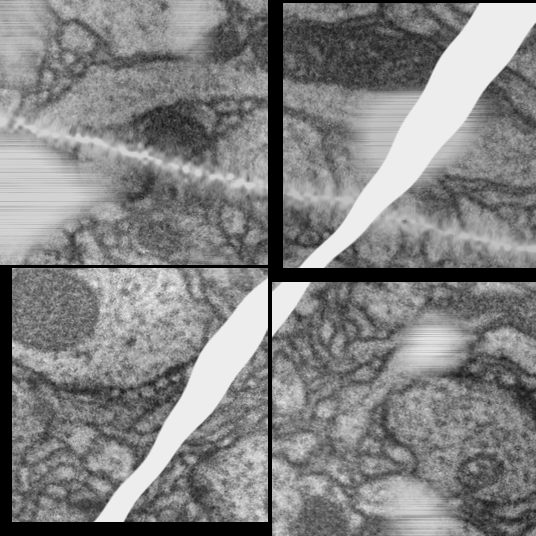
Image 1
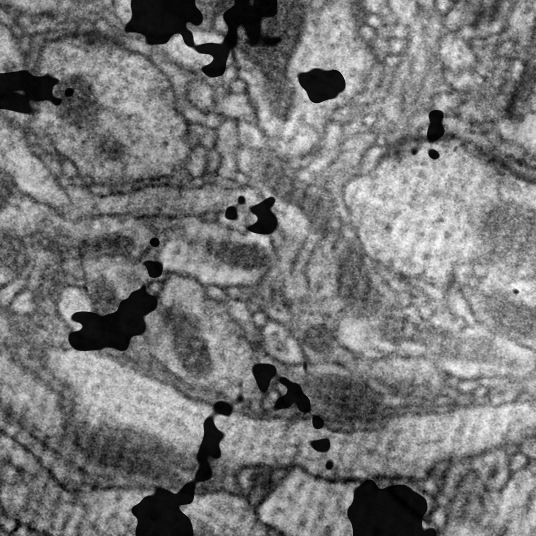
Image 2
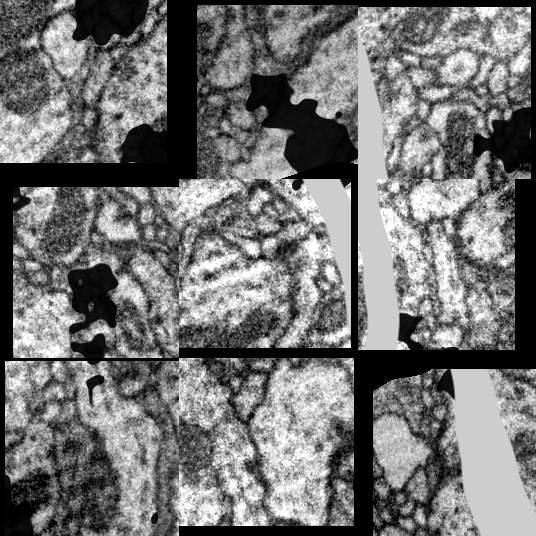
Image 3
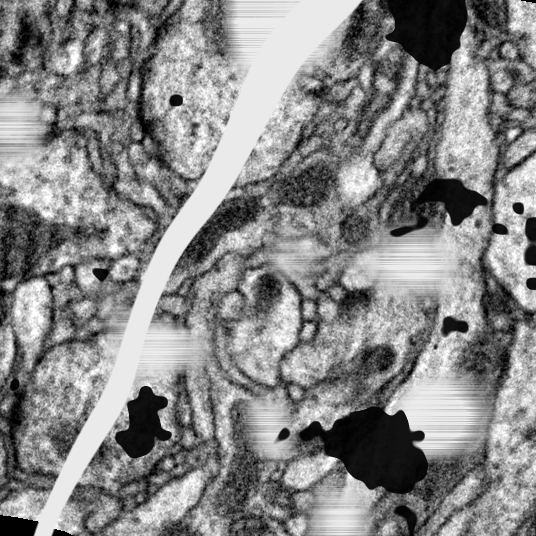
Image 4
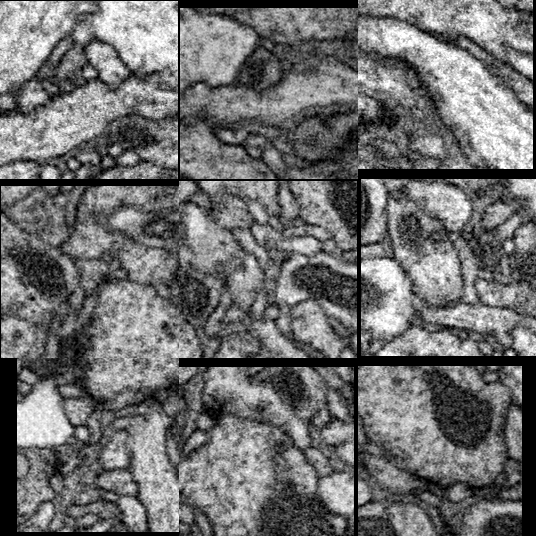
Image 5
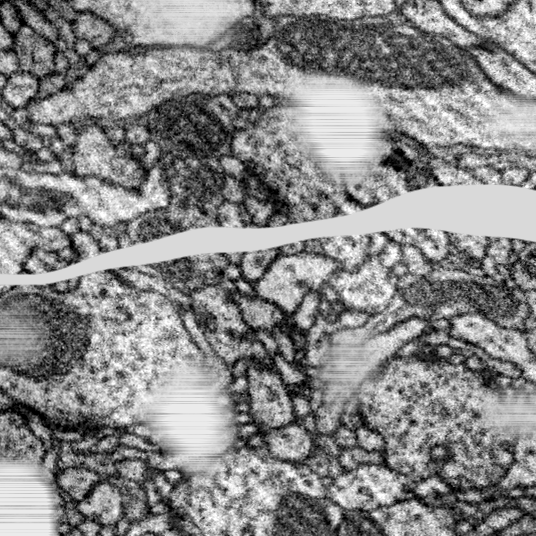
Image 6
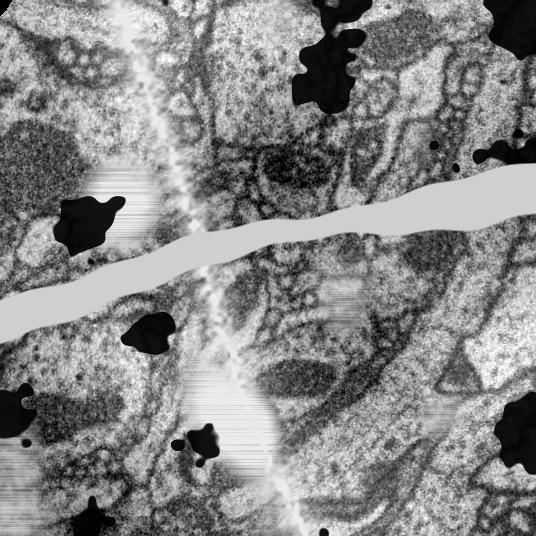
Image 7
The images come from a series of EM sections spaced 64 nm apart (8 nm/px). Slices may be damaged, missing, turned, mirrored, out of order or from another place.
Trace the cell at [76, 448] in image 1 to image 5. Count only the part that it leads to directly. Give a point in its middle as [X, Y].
[118, 482]

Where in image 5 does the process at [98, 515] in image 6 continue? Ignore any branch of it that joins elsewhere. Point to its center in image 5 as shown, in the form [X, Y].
[135, 520]

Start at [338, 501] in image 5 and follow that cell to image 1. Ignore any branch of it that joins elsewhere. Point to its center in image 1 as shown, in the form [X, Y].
[398, 495]

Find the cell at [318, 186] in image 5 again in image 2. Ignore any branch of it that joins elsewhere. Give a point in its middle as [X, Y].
[198, 342]

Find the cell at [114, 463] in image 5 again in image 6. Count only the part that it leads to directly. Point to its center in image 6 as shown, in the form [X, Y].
[134, 469]

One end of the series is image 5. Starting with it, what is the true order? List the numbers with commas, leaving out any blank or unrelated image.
5, 3, 7, 2, 4, 6, 1

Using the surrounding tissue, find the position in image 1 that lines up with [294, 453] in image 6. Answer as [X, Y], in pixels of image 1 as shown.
[313, 458]

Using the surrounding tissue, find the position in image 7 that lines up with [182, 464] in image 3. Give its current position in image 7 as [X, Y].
[429, 237]

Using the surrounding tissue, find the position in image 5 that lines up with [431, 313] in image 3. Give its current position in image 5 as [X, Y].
[492, 343]

